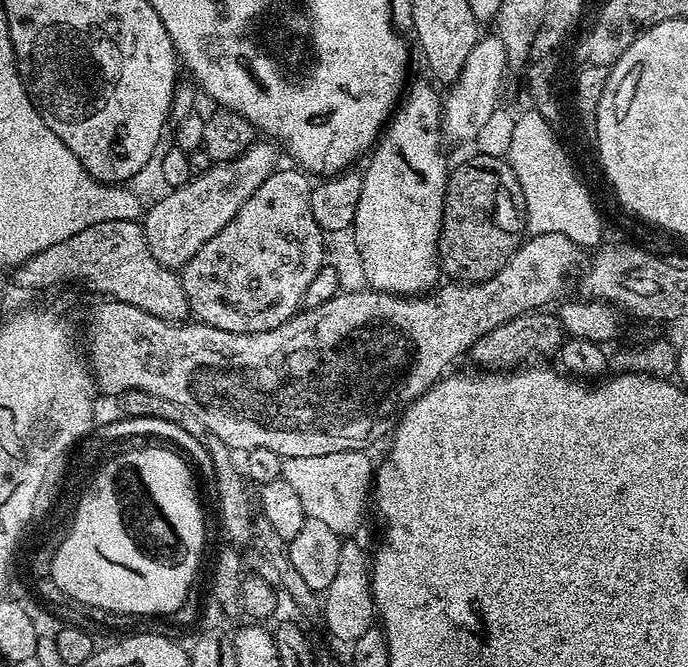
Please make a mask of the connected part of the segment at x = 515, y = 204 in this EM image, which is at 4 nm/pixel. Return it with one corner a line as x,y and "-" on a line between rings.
473,154
451,169
440,227
440,271
449,281
482,283
494,278
526,240
526,202
507,159

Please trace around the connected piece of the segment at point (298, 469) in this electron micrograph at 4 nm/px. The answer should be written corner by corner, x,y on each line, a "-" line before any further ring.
365,449
338,451
313,457
285,457
281,479
290,483
301,499
306,518
323,522
342,538
353,537
360,526
374,486
374,464

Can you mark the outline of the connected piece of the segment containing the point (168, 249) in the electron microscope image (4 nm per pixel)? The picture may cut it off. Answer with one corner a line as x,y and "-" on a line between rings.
256,140
242,155
228,162
215,163
192,181
166,192
142,220
151,256
168,268
181,269
223,226
236,217
246,199
277,169
277,145

